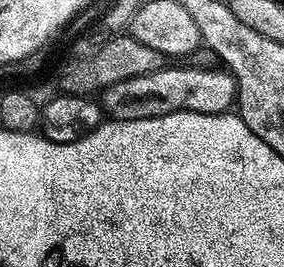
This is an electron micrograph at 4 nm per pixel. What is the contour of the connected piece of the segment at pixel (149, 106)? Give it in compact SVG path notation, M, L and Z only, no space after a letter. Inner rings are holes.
M168 65L159 72L117 81L102 92L101 107L111 119L152 119L174 111L221 115L236 106L238 94L235 77L226 69Z

